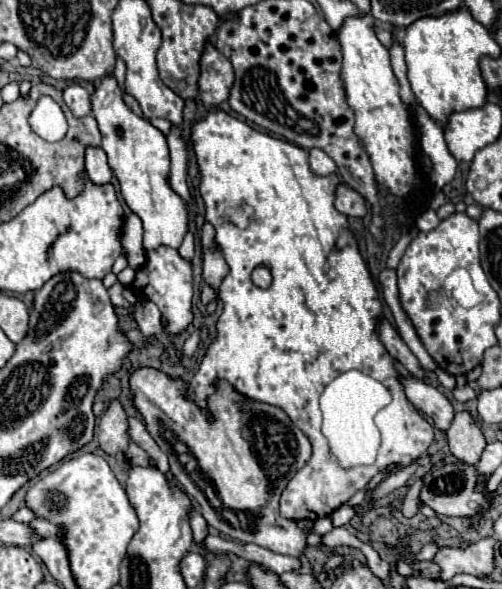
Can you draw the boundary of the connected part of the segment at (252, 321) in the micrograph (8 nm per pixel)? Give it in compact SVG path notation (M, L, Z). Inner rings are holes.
M210 111L202 121L194 123L192 141L202 175L200 195L206 205L206 221L210 221L216 229L216 245L220 247L230 273L224 277L218 289L222 301L218 337L208 347L198 373L190 381L188 395L200 407L204 407L206 397L214 393L216 379L226 379L236 391L242 391L242 395L282 407L296 427L306 433L314 453L312 459L288 481L280 499L280 513L294 521L316 521L320 517L328 517L352 495L362 491L374 475L384 473L390 465L404 467L404 461L416 461L422 453L426 453L434 441L434 429L406 399L398 381L398 371L392 365L392 357L386 347L382 347L382 341L374 335L374 319L382 315L382 303L368 273L366 261L358 253L358 243L348 229L348 219L334 207L334 187L340 183L338 175L314 175L308 167L308 151L284 139L276 139L268 133L252 129L246 121L234 119L224 111ZM240 205L250 205L254 209L246 229L236 227L224 217L228 207ZM256 265L266 265L272 271L274 281L268 289L260 289L250 281L250 273ZM350 369L358 369L388 387L392 393L392 403L374 417L376 427L382 433L382 443L374 465L342 469L338 459L330 453L328 439L320 431L322 413L318 407L318 397L332 379Z

